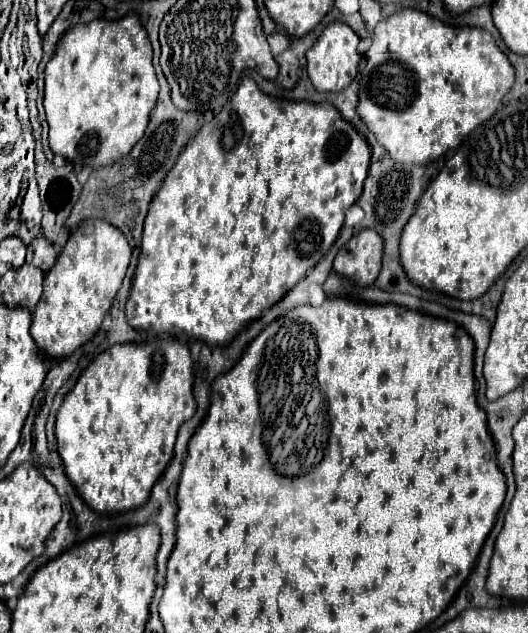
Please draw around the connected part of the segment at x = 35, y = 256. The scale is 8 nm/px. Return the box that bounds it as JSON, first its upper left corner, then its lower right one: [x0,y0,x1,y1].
[26,237,56,271]

